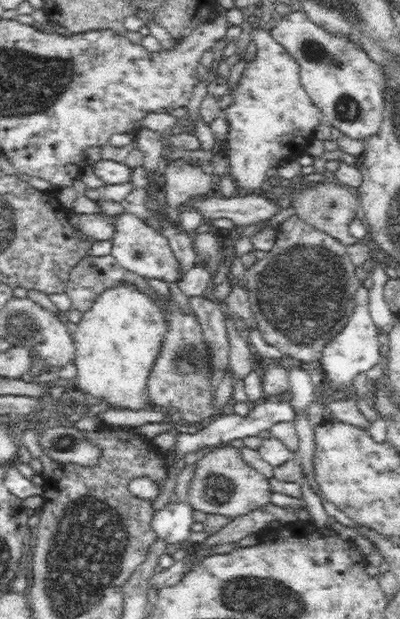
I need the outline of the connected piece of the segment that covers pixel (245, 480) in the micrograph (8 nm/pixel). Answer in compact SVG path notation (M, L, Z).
M226 445L219 449L208 449L199 456L187 489L195 510L204 514L225 516L227 520L269 505L272 492L268 479L243 460L240 450Z

